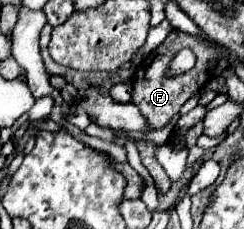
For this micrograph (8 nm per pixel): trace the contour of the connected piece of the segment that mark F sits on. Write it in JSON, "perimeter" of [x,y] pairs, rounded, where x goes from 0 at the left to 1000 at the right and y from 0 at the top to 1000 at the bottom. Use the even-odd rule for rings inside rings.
{"perimeter":[[[709,127],[684,153],[684,170],[619,240],[602,240],[602,258],[586,258],[586,275],[561,293],[553,345],[545,345],[545,450],[586,485],[586,502],[602,511],[602,528],[619,537],[627,563],[684,546],[701,511],[734,502],[742,459],[840,380],[840,345],[865,345],[865,328],[873,328],[865,275],[889,258],[922,258],[922,240],[930,240],[930,205],[873,188],[873,179],[848,188],[848,170],[832,170],[832,162],[799,162],[799,153],[750,144],[734,127]],[[758,205],[799,231],[799,249],[807,249],[799,293],[766,319],[725,328],[725,336],[684,328],[709,249]]]}

